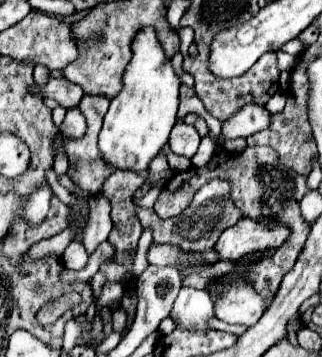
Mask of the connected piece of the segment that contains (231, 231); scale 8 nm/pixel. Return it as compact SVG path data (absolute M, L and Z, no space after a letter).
M240 218L220 234L214 250L220 260L240 260L248 252L280 246L284 238L288 238L288 232L282 226L276 226L276 230L264 230L264 226L256 226L250 218Z

